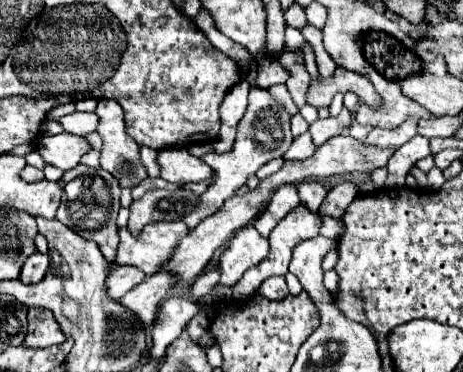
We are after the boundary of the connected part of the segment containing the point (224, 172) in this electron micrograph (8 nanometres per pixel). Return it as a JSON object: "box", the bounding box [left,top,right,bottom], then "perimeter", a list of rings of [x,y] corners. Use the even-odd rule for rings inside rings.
{"box":[185,89,293,229],"perimeter":[[[251,89],[249,91],[249,107],[245,111],[245,117],[241,119],[239,127],[237,127],[237,141],[235,141],[235,149],[231,153],[225,155],[217,155],[217,153],[207,153],[201,159],[217,173],[215,183],[201,195],[201,203],[197,205],[195,211],[191,211],[185,217],[185,225],[189,229],[193,229],[199,221],[203,221],[205,217],[217,213],[223,203],[235,195],[235,191],[239,187],[245,185],[249,175],[255,175],[259,167],[263,167],[265,163],[269,163],[271,159],[283,157],[285,151],[289,149],[293,135],[291,135],[291,127],[289,127],[291,115],[285,111],[285,105],[281,105],[277,99],[271,97],[271,93],[267,89]]]}

